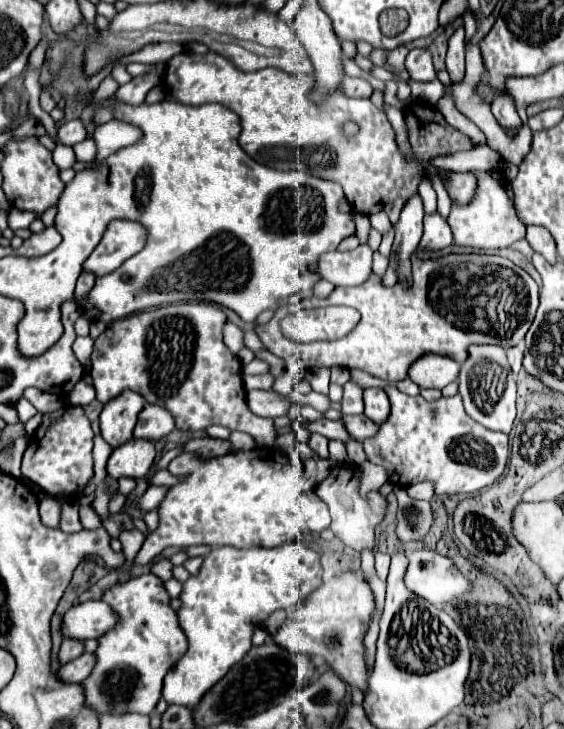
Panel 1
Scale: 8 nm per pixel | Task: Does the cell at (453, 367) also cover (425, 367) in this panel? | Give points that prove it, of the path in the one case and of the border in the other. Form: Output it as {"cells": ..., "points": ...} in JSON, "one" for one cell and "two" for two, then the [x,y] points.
{"cells":"one","points":[[439,363]]}

